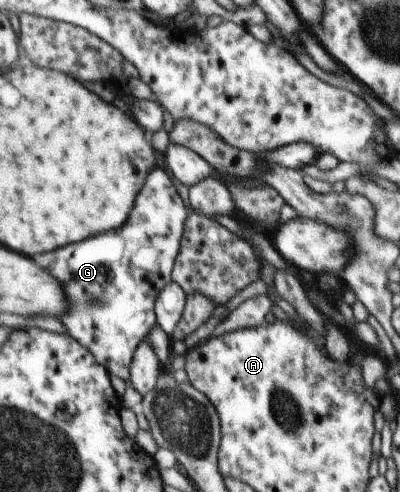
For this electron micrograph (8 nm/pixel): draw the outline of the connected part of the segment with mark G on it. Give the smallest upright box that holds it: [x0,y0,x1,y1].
[36,168,189,413]

